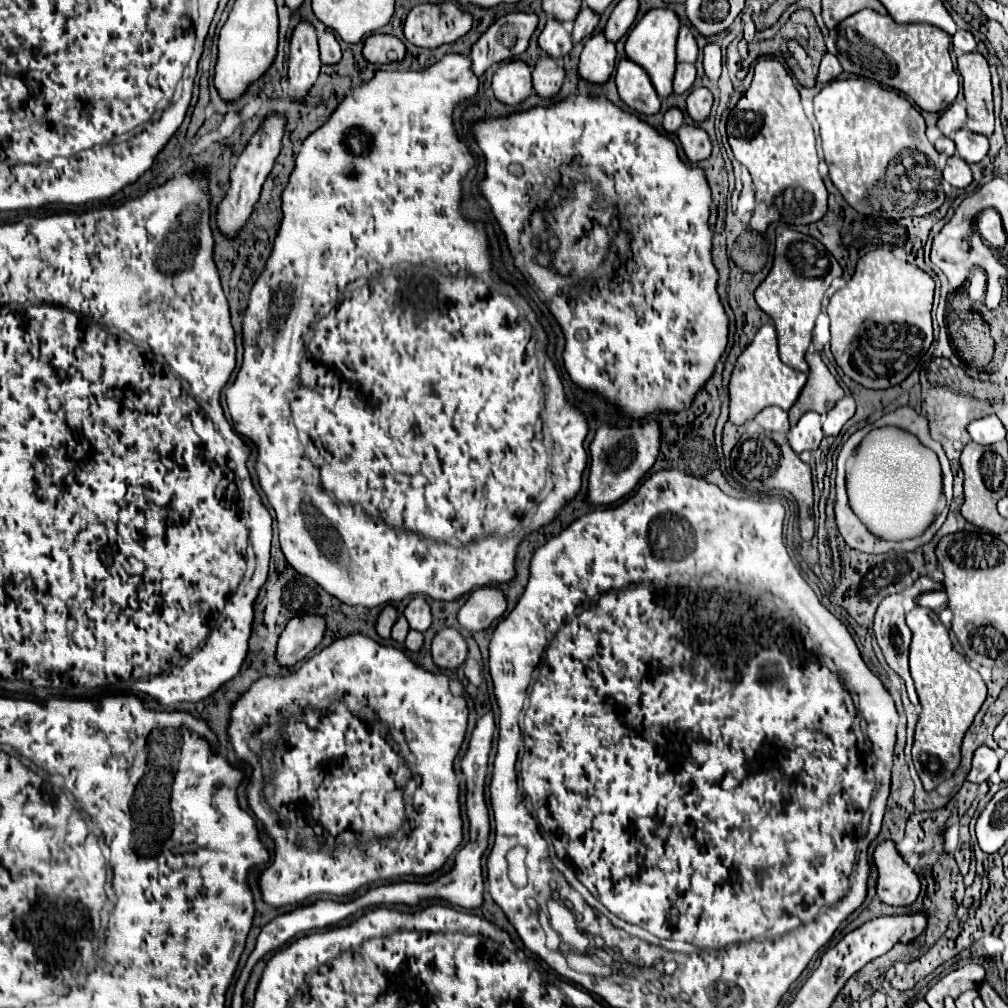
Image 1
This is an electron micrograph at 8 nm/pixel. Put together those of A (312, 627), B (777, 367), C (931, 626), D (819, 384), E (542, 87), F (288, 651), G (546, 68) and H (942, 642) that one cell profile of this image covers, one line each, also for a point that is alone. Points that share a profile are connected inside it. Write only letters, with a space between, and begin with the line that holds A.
A F
B
C H
D
E G

